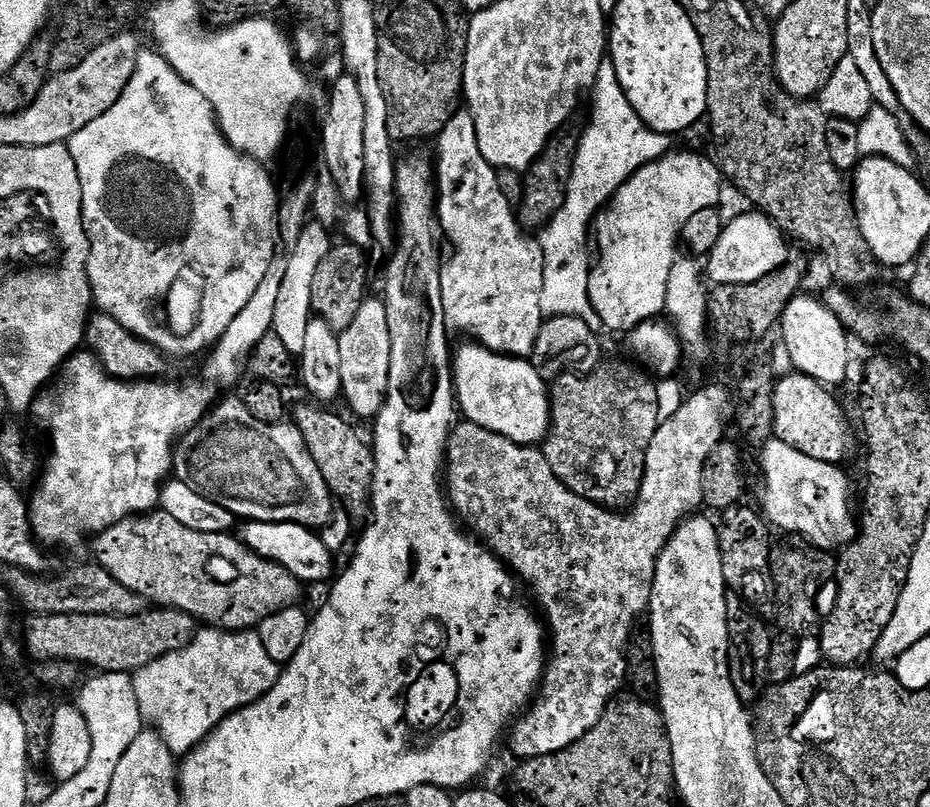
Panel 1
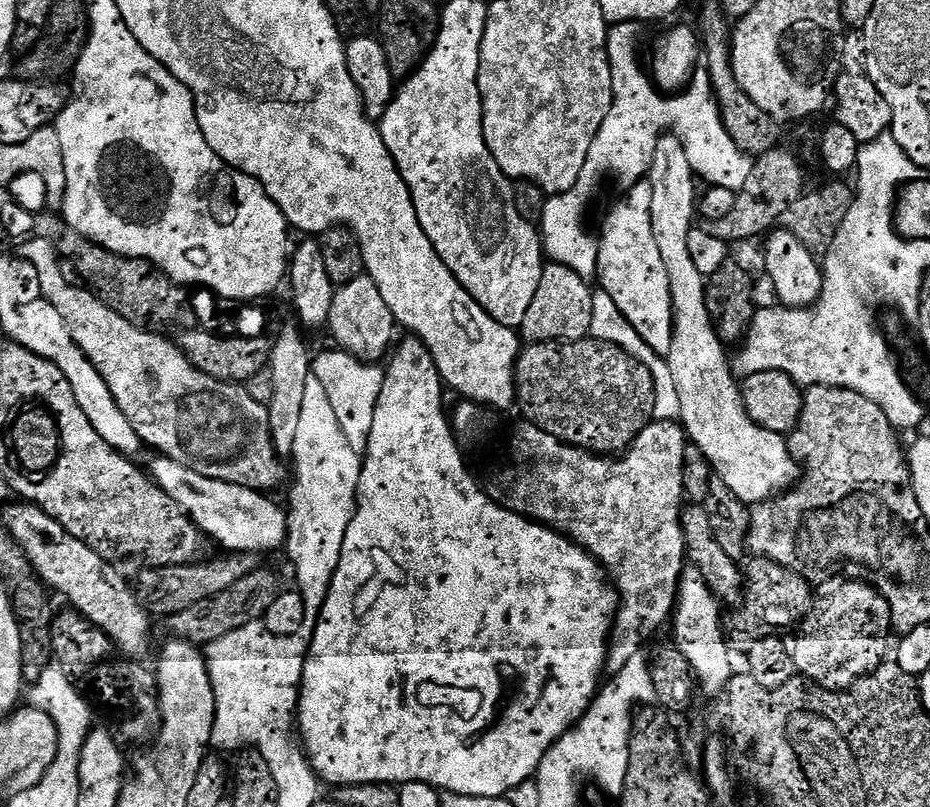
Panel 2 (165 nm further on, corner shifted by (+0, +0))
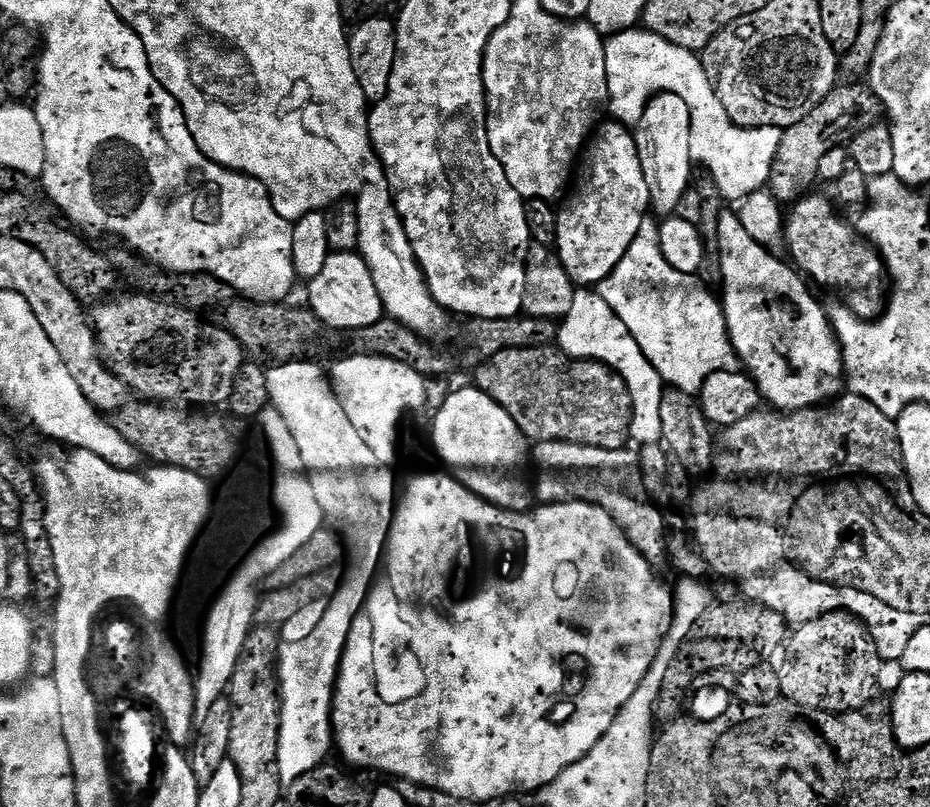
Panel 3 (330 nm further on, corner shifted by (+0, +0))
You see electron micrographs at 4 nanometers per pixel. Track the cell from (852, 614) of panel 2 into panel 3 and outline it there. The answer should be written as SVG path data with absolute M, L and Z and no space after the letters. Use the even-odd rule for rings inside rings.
M827 612L799 625L791 633L783 656L784 665L779 665L778 671L780 694L785 701L815 708L817 712L841 713L867 709L877 699L876 679L882 661L867 628L855 616Z

